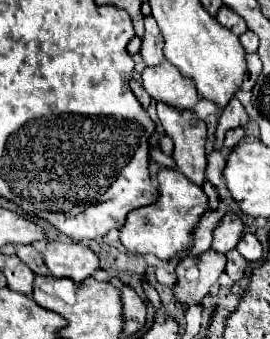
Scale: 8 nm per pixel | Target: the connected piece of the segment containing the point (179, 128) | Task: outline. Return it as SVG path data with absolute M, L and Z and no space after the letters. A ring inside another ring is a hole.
M161 102L157 104L157 116L175 144L173 160L177 164L177 170L183 172L197 186L203 186L207 168L205 122L199 120L193 112L179 112Z

